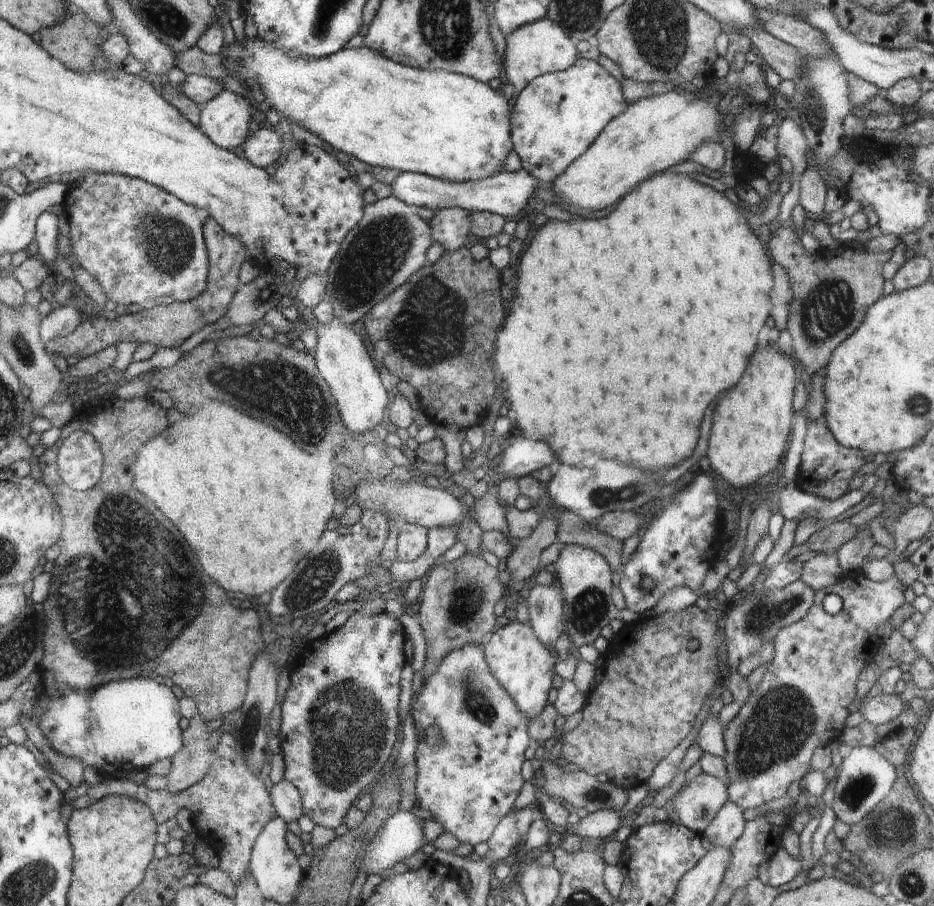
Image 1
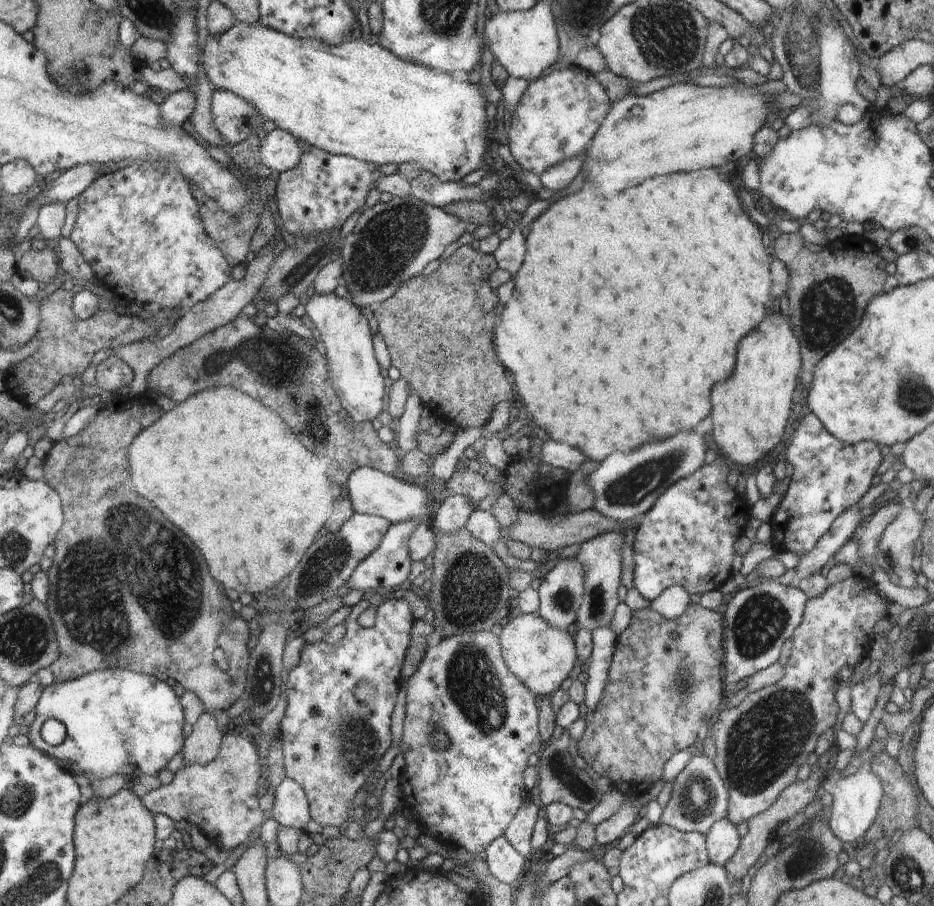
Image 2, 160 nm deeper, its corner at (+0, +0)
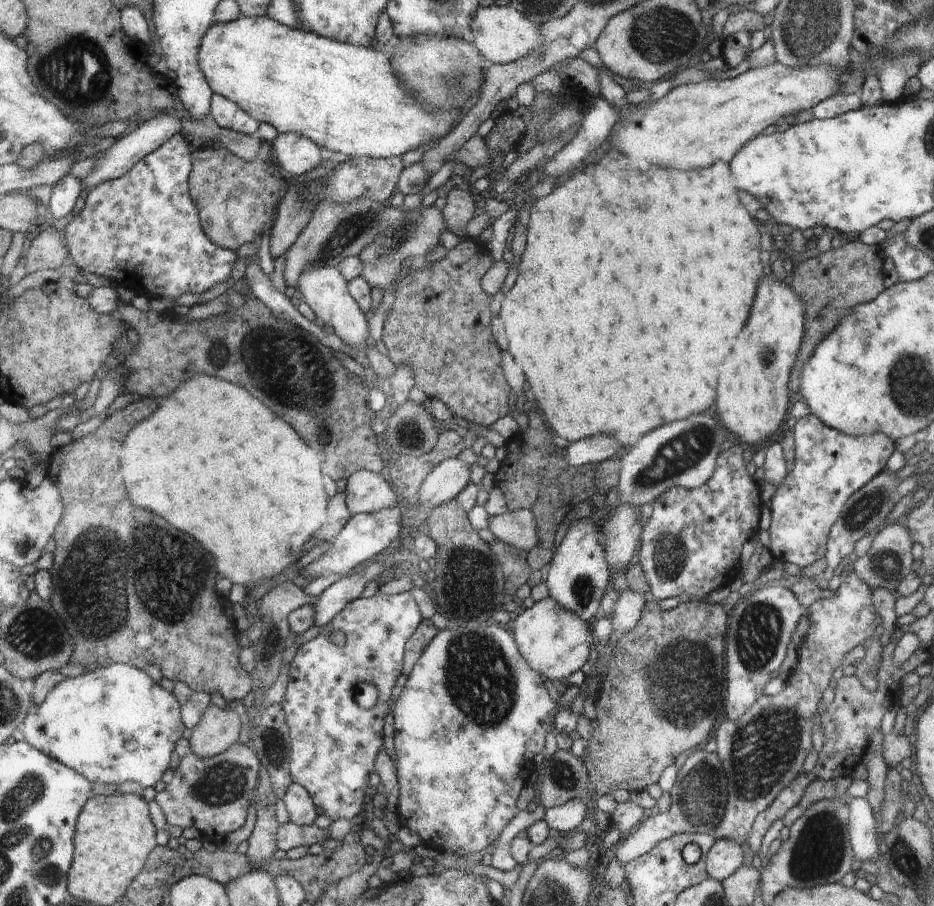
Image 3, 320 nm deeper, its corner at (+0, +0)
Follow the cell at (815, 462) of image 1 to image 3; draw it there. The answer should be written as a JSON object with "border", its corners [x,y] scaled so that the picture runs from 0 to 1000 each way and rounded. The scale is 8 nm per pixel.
{"border":[[[872,456],[853,462],[849,480],[851,481],[850,517],[844,520],[838,533],[821,547],[825,577],[822,581],[824,599],[820,605],[829,617],[861,627],[883,614],[888,587],[899,570],[904,555],[948,517],[949,510],[958,497],[958,487],[945,477],[919,481],[903,478],[882,468]]]}

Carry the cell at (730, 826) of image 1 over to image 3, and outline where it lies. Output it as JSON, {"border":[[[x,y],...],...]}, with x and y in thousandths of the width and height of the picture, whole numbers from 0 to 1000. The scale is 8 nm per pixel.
{"border":[[[766,926],[766,932],[756,944],[758,967],[761,970],[773,974],[783,965],[786,965],[797,954],[797,942],[792,932],[788,928],[775,926]]]}

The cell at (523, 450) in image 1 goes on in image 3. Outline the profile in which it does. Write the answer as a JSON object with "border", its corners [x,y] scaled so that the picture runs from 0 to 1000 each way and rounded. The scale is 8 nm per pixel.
{"border":[[[632,481],[630,486],[619,486],[619,488],[610,490],[606,499],[608,499],[608,508],[612,508],[612,512],[630,514],[630,512],[642,512],[653,503],[657,503],[664,494],[666,494],[666,490],[657,481]]]}

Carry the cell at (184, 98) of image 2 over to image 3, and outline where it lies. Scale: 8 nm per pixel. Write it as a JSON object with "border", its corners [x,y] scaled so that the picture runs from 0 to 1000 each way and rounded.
{"border":[[[179,125],[178,127],[165,127],[158,132],[150,134],[146,139],[141,139],[132,149],[128,149],[124,157],[108,172],[101,190],[93,196],[86,198],[89,201],[89,208],[103,205],[111,200],[125,198],[138,191],[149,177],[152,177],[157,170],[161,170],[180,153],[183,153],[184,150],[191,148],[195,143],[196,136],[186,130],[186,126]]]}

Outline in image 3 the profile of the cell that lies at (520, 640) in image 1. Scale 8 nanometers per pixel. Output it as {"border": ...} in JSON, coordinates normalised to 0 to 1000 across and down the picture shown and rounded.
{"border":[[[591,659],[574,663],[569,671],[556,678],[550,687],[551,706],[564,732],[589,751],[599,751],[621,740],[630,728],[634,713],[634,698],[625,683],[606,673]]]}

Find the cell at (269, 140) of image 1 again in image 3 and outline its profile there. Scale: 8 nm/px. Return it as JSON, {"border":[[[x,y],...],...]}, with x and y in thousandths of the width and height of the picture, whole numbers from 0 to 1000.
{"border":[[[298,147],[293,163],[300,181],[314,195],[328,192],[346,179],[342,161],[319,147]]]}

